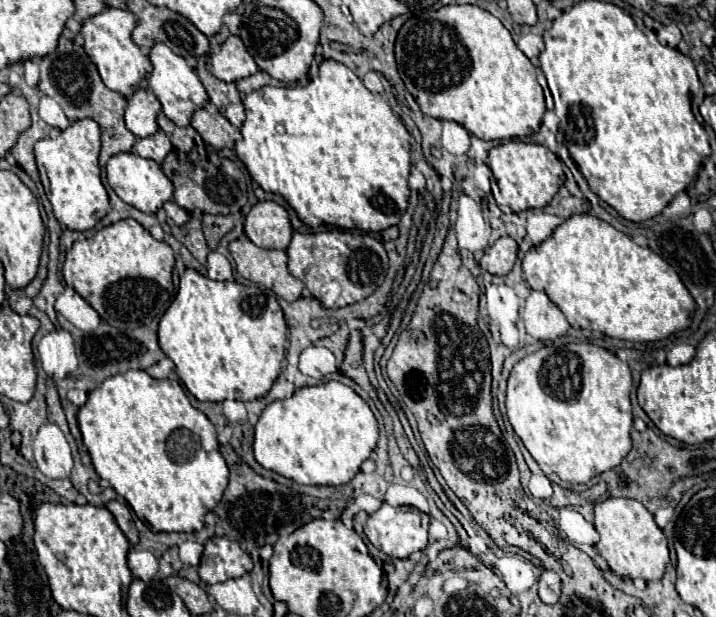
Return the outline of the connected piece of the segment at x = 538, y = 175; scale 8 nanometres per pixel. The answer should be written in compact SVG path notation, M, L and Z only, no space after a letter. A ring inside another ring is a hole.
M518 140L494 146L486 164L492 171L491 191L503 213L519 213L528 208L544 208L564 184L562 162L546 146L524 144Z

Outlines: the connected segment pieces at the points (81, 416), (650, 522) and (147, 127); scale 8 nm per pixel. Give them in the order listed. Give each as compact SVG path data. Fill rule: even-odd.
M128 370L124 374L116 374L112 378L106 378L98 388L94 388L88 394L88 400L84 406L80 406L78 410L78 426L80 432L84 436L84 444L92 456L92 466L96 468L96 474L104 480L110 482L110 486L122 496L126 498L126 502L134 508L134 512L138 514L138 518L152 530L152 532L198 532L204 528L204 516L214 510L222 498L222 492L226 490L228 484L228 466L220 454L220 446L216 440L216 428L214 424L200 412L196 410L188 396L184 394L182 386L176 380L156 380L150 374L146 374L144 370Z
M608 498L594 508L594 528L600 534L596 544L600 556L618 576L660 580L668 564L668 542L664 532L656 526L654 516L632 498Z
M138 90L128 100L126 128L138 138L152 136L158 130L156 116L160 110L162 110L162 106L160 106L158 98L152 94L152 90Z

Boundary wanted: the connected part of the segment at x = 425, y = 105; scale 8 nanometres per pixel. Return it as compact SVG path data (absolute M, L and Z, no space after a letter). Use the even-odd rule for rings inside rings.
M452 4L410 16L396 38L396 64L408 92L416 98L424 114L432 118L458 122L482 140L526 138L540 130L546 104L542 86L536 80L536 68L514 44L504 24L480 6Z

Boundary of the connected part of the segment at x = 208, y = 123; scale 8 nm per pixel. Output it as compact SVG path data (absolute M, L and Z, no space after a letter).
M200 108L192 116L192 128L202 136L206 144L210 144L214 150L222 148L234 148L234 144L242 138L240 130L234 128L220 112L210 114L208 110Z

